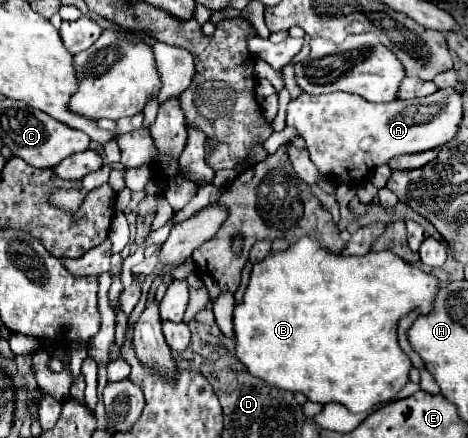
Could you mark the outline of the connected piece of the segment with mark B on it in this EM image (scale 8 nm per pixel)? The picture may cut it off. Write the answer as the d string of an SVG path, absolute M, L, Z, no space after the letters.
M304 236L300 238L296 244L292 244L290 248L282 250L282 252L268 252L268 256L254 264L252 272L250 272L250 282L248 288L244 292L244 298L240 304L236 304L234 308L234 342L236 342L236 358L248 368L248 372L254 378L264 380L266 384L280 388L280 390L288 390L288 392L302 392L308 400L312 402L320 402L320 404L328 404L328 402L338 402L344 404L350 412L366 412L372 406L378 406L382 402L390 402L406 384L408 380L408 370L410 370L410 360L408 356L400 350L398 340L396 340L396 324L400 320L400 316L404 316L408 310L412 310L414 306L424 314L430 310L432 306L432 298L436 296L438 290L438 280L426 272L422 272L416 264L408 264L402 258L398 258L392 252L368 252L364 256L344 256L344 254L334 254L330 250L326 250L316 238Z

